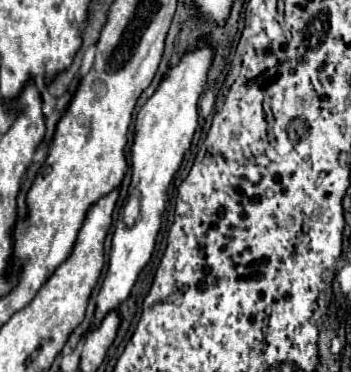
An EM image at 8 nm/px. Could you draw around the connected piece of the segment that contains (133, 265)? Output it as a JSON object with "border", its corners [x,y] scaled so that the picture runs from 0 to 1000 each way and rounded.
{"border":[[[575,113],[575,129],[524,145],[519,161],[501,172],[501,183],[490,183],[484,204],[456,220],[450,242],[399,290],[387,312],[370,419],[376,419],[376,500],[399,511],[399,581],[387,586],[376,613],[365,618],[330,613],[319,634],[313,715],[291,758],[285,790],[274,801],[274,839],[256,887],[279,882],[291,855],[308,839],[330,833],[365,801],[393,737],[433,688],[444,634],[462,608],[462,570],[473,559],[473,522],[479,522],[473,511],[501,457],[519,441],[524,409],[541,398],[553,349],[564,339],[564,263],[581,247],[587,199],[604,172],[604,151],[610,134],[587,113]]]}

